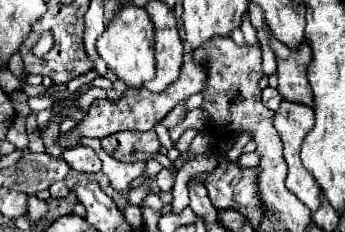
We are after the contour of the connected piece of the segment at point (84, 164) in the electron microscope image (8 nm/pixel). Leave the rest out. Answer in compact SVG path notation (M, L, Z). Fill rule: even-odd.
M73 146L71 150L63 152L63 160L69 164L69 168L85 174L95 174L101 170L101 160L89 146Z

